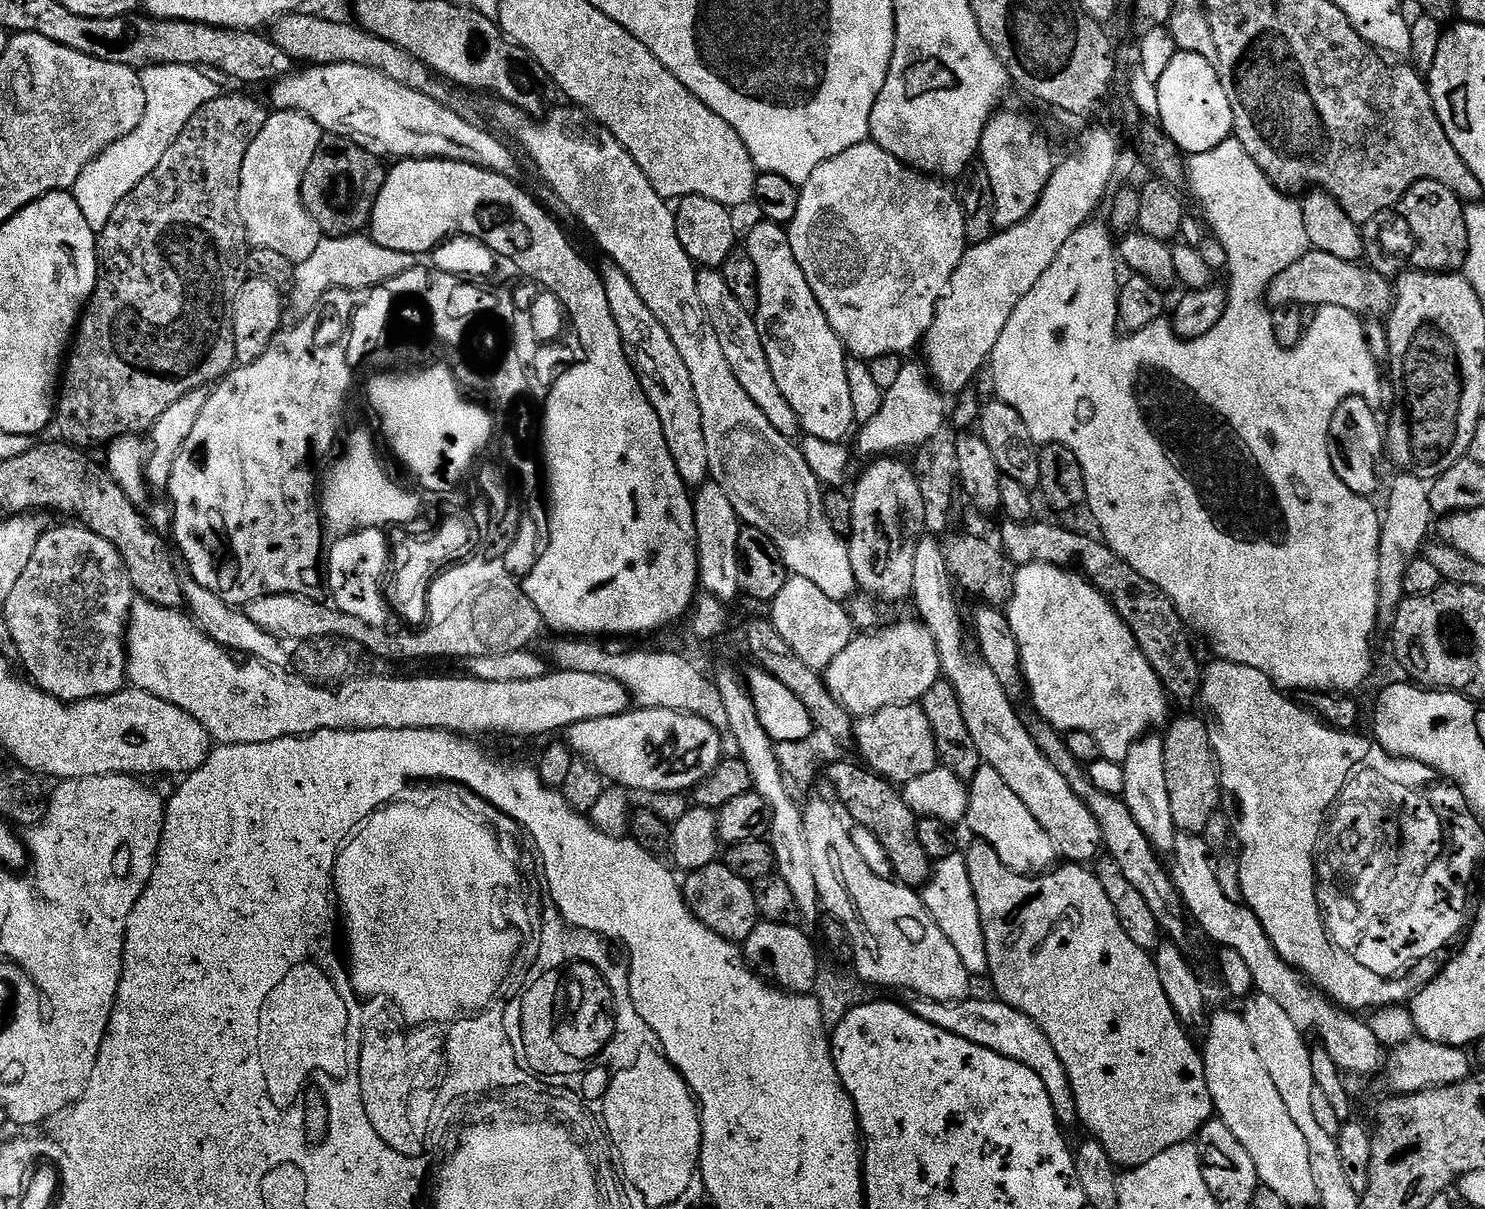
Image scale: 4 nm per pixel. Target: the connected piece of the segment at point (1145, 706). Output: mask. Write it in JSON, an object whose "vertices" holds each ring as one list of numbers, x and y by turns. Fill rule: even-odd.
{"vertices":[[1059,563,1021,564,1016,570,1014,631,1017,640,1022,642,1022,663,1026,683,1030,689,1030,698,1036,702,1035,711,1043,716,1049,724,1060,729,1061,733,1089,732,1100,747,1103,759,1122,762,1128,756,1130,749,1136,745,1137,740,1153,731,1152,724,1160,724,1164,719,1166,719,1165,721,1169,719,1168,701,1170,701,1170,695,1165,688,1165,681,1160,678,1154,666,1147,660,1146,654,1140,649,1131,627,1116,613,1111,599,1105,596,1103,592,1098,591,1096,585,1086,575,1079,571,1076,571,1077,573,1067,572,1066,569,1060,567]]}

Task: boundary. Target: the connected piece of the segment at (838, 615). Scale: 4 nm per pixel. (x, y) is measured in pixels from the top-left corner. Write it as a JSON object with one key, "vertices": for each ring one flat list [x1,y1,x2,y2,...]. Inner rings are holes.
{"vertices":[[789,575,786,586,770,601,770,608,770,619,778,634,790,642,790,650,811,668,826,670,854,638,854,620,844,609,847,607,841,601,828,598,810,578]]}

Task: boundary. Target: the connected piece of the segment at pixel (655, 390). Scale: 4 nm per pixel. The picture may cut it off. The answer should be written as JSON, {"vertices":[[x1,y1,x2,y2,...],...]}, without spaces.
{"vertices":[[608,262,600,272,600,281,604,284,606,298,610,301,610,314,618,325,618,334,622,334,624,349,628,361,636,369,642,390,662,422,662,434,666,434,666,446,670,446,670,458,678,466,689,489,696,490,709,479,710,453,706,450,706,434,702,434,702,410,698,410,698,398,694,394,694,382,690,382,690,370,678,354,678,346,666,334,666,326,658,322,654,310,642,302,642,294,634,290,634,282,618,265]]}

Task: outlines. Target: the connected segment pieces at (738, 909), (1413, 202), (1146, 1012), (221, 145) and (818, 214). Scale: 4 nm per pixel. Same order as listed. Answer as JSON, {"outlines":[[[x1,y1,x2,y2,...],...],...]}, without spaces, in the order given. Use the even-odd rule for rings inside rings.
{"outlines":[[[715,862,687,873,683,877,682,887,684,900,693,914,723,940,748,940,750,934,754,934,757,924,761,923,762,917,756,905,752,884,728,868,724,862]],[[1423,180,1410,186,1403,203,1408,204,1408,228,1416,239,1416,245,1412,248,1411,267,1421,272,1459,273,1468,257,1465,201,1458,194,1454,194,1450,186,1442,186,1442,182]],[[976,842,976,845,966,852,966,859,970,870,970,882,974,886,974,894,978,902,980,921,984,927,984,941,988,943,988,966,990,977,992,976,993,982,996,983,997,993,995,995,1004,1003,1024,1012,1041,1028,1046,1029,1054,1050,1057,1051,1068,1072,1072,1095,1076,1098,1079,1119,1088,1120,1089,1126,1092,1127,1091,1135,1108,1149,1108,1157,1117,1165,1135,1166,1146,1163,1150,1158,1162,1154,1176,1144,1191,1141,1214,1116,1214,1105,1210,1086,1206,1082,1206,1070,1201,1049,1197,1045,1196,1048,1192,1045,1185,1025,1176,1017,1170,998,1166,998,1166,990,1162,990,1162,978,1158,976,1155,959,1145,949,1130,942,1130,934,1126,934,1126,930,1114,910,1114,902,1110,902,1106,890,1102,890,1100,879,1087,867,1071,862,1065,863,1063,865,1065,868,1058,872,1053,871,1051,874,1011,872,1000,861,995,850,983,842]],[[232,92,216,96,178,134,174,146,166,150,162,162,118,202,118,210,110,214,110,222,98,234,98,259,100,273,96,275,96,289,84,307,84,314,80,317,80,323,74,333,74,339,70,345,70,351,66,356,66,363,62,369,62,379,58,385,58,399,54,409,54,428,60,431,59,439,63,443,73,445,81,450,92,450,95,444,107,445,117,436,134,436,144,434,151,429,178,398,190,394,190,390,208,388,224,379,233,368,237,367,236,351,234,350,234,326,232,315,234,314,234,302,238,298,238,290,249,280,248,254,250,241,248,231,242,222,240,213,240,179,242,178,242,162,246,158,246,150,254,138,258,138,258,130,266,126,270,115,269,109,259,104,252,96,243,96,240,92]],[[865,142,822,162,799,189,800,201,796,204,792,224,787,225,790,246,794,250,794,258,798,258,798,266,802,266,802,274,806,274,806,282,810,282,810,290,814,290,814,298,818,298,830,326,840,335,840,341,853,357,861,357,869,362,880,355,907,354,915,344,917,347,923,341,928,327,931,326,932,319,936,316,936,306,948,288,954,270,958,270,970,247,961,197,955,196,944,184,947,183,943,179,910,168,877,144]]]}

